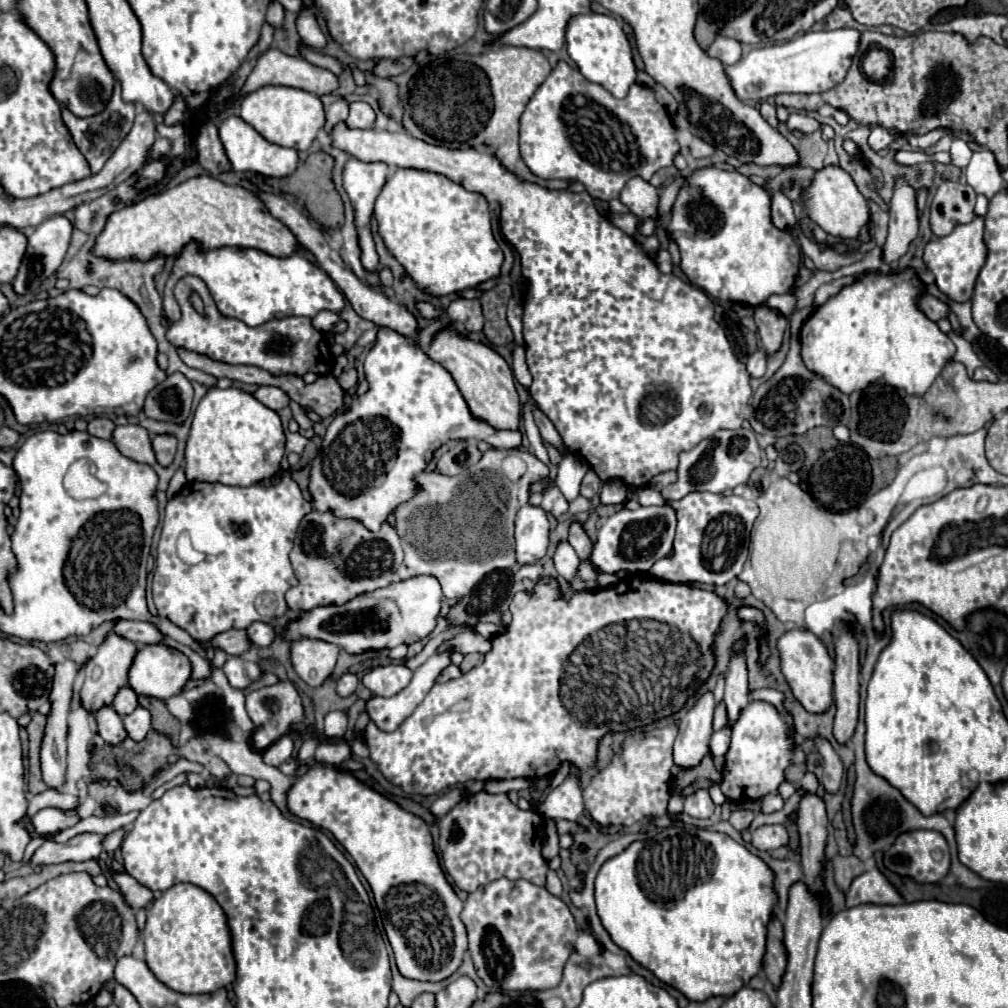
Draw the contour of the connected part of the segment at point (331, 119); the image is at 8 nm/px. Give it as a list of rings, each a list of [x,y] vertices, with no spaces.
[[[335,101],[329,109],[327,109],[327,123],[325,123],[325,133],[331,135],[333,127],[341,121],[347,119],[347,113],[349,113],[349,105],[345,101]]]

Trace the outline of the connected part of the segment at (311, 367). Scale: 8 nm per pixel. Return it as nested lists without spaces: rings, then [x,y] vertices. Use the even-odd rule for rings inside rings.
[[[191,275],[183,277],[175,285],[175,299],[183,311],[183,317],[177,323],[171,323],[167,331],[167,339],[175,347],[185,347],[197,353],[205,353],[211,359],[219,359],[231,365],[255,365],[269,371],[275,377],[281,377],[281,375],[303,377],[305,373],[311,373],[311,371],[315,375],[327,375],[333,369],[335,359],[329,345],[327,345],[327,369],[317,369],[319,357],[323,357],[321,347],[325,345],[325,341],[323,341],[323,335],[311,325],[309,317],[283,317],[283,319],[271,319],[257,327],[249,327],[239,319],[231,319],[219,313],[203,281]],[[191,293],[197,293],[203,299],[205,313],[207,313],[205,317],[193,309]]]

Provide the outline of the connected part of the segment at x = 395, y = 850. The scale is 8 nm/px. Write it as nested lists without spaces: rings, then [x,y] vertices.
[[[313,767],[305,775],[293,777],[293,783],[287,791],[287,809],[299,819],[311,821],[317,827],[331,831],[333,837],[353,857],[355,865],[369,881],[377,909],[383,917],[387,939],[393,947],[397,969],[403,977],[437,983],[451,977],[459,969],[467,953],[467,931],[459,919],[465,903],[449,885],[439,865],[429,825],[421,817],[401,809],[395,801],[361,783],[355,775],[339,773],[331,767]]]

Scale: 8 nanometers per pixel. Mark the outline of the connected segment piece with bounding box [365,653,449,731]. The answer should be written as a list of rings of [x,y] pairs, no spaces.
[[[449,653],[431,655],[421,667],[417,667],[411,683],[403,691],[399,691],[393,697],[371,697],[365,703],[369,719],[381,731],[399,729],[399,725],[415,711],[415,707],[423,701],[427,691],[435,685],[435,677],[447,665],[449,665]]]

